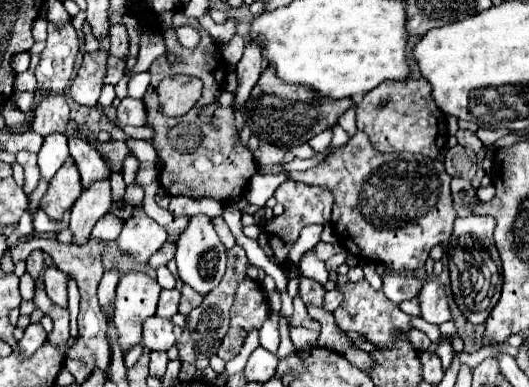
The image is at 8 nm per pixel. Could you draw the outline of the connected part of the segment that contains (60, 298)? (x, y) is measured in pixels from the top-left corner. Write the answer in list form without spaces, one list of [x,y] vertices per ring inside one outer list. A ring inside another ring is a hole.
[[[49,267],[43,275],[43,281],[45,281],[45,291],[47,295],[51,297],[51,301],[59,307],[67,307],[67,273],[55,269],[55,267]]]

